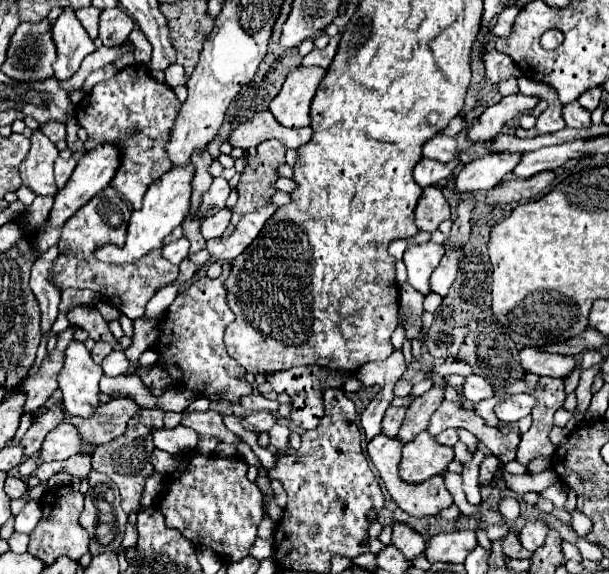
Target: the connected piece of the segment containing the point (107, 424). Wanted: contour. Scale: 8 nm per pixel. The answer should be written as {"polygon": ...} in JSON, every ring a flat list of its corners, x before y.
{"polygon":[[117,398,117,400,109,400,107,404,101,404,101,408,97,408,93,418,73,418,65,414,65,422,77,426,85,442,101,446,121,436,129,420,137,418,139,414,141,408,133,400]]}

